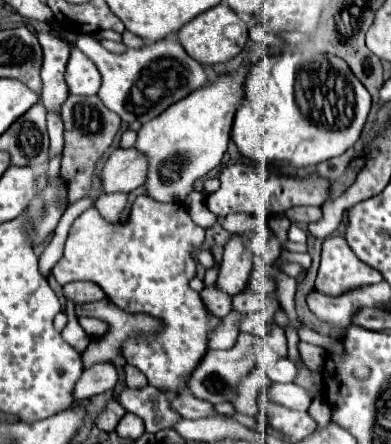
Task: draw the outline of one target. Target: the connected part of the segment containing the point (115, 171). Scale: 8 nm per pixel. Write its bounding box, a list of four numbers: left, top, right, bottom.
[102,148,148,194]

